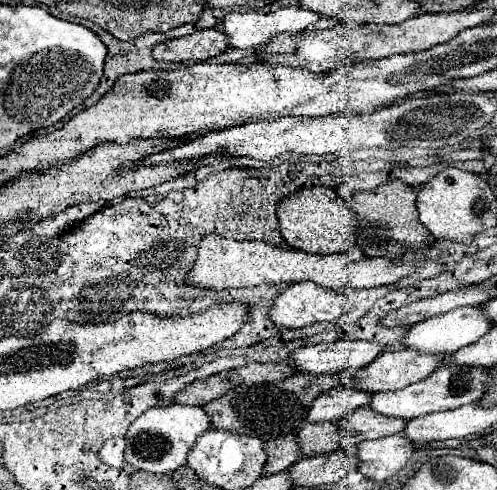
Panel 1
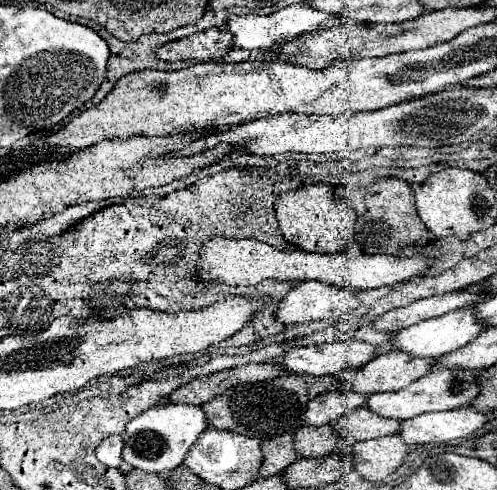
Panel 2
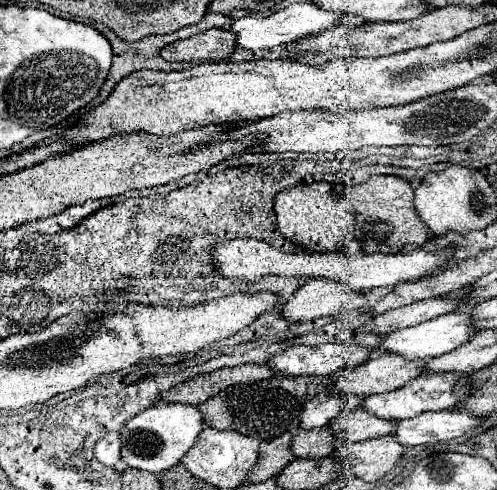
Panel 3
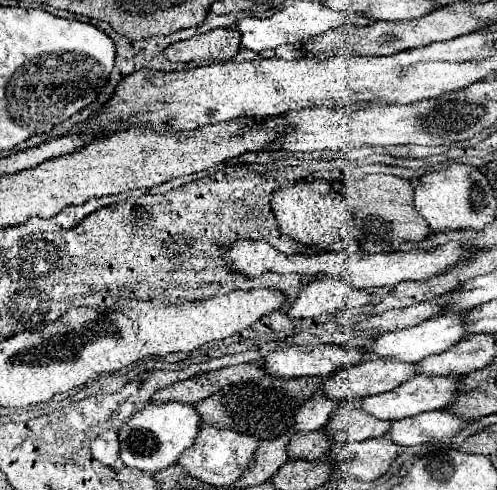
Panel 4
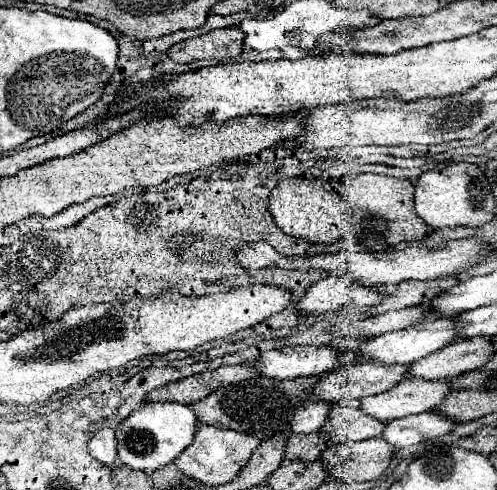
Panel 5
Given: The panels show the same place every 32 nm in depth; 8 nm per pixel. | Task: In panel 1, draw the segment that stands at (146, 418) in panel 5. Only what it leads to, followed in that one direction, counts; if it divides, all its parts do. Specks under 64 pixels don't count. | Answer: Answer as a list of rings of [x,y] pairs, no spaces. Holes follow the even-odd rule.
[[[168,404],[146,410],[138,420],[134,420],[126,434],[124,458],[130,466],[154,474],[172,474],[176,468],[186,464],[186,454],[196,442],[196,438],[210,428],[208,414],[200,406]]]

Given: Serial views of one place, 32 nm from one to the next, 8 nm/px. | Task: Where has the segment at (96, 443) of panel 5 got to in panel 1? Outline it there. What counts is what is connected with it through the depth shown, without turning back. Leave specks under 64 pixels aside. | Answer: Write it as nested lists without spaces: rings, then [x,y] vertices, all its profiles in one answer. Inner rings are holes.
[[[110,438],[110,440],[106,440],[104,444],[102,444],[102,448],[100,448],[100,452],[98,452],[98,458],[104,462],[104,464],[108,464],[108,466],[114,466],[114,468],[124,468],[124,446],[126,446],[126,442],[124,442],[124,438]]]

